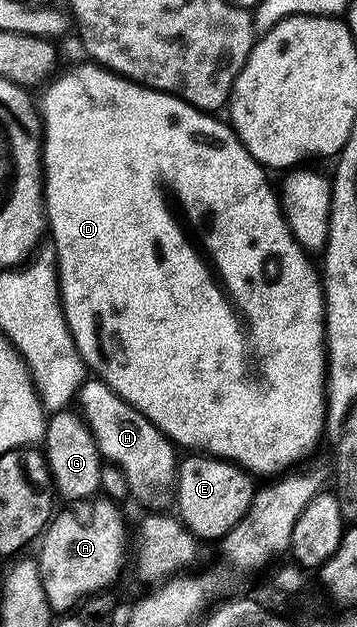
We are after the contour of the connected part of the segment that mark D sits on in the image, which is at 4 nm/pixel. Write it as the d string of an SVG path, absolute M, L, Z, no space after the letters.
M85 60L82 66L69 70L66 74L58 73L40 91L39 122L43 127L43 145L41 147L41 165L43 167L43 205L45 207L45 221L48 233L53 233L52 249L57 256L57 285L61 293L61 311L69 325L71 336L81 353L81 359L86 367L93 370L98 379L106 382L120 398L124 398L130 406L141 411L166 438L172 440L178 447L189 446L190 451L204 452L215 458L224 458L227 462L235 462L242 470L249 471L250 475L273 474L280 476L290 468L296 467L305 454L309 454L317 446L321 438L321 429L327 426L327 408L324 397L324 382L327 377L327 355L325 352L325 292L321 284L321 275L318 267L309 263L306 251L297 243L282 213L282 206L275 190L269 187L270 175L266 167L256 162L247 152L244 144L237 139L232 125L228 121L220 122L217 116L204 110L196 110L191 104L173 94L164 94L161 90L150 90L147 86L140 86L137 82L130 82L128 78L113 73L111 70L98 66L92 61Z

